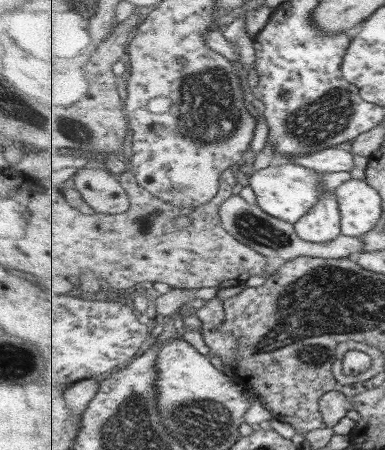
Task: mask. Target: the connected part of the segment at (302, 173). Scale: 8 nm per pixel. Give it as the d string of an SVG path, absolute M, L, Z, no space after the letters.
M273 162L268 167L253 172L249 185L255 193L257 204L265 212L294 225L319 204L323 190L336 192L350 179L349 172L317 172L295 163Z

